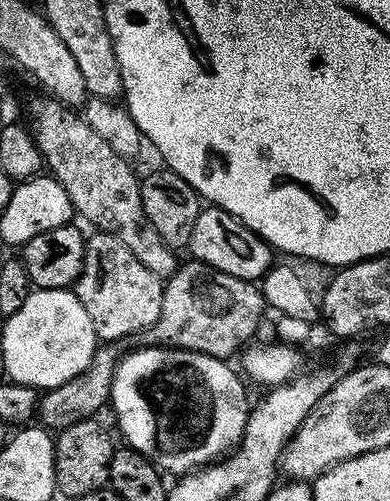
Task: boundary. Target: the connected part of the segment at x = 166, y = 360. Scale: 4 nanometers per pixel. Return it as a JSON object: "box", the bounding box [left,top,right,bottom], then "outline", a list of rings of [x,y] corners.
{"box":[110,346,250,474],"outline":[[[139,346],[133,350],[125,351],[119,362],[116,363],[114,378],[112,379],[112,394],[110,397],[110,409],[116,415],[116,424],[124,435],[123,443],[134,451],[140,452],[150,463],[156,465],[161,473],[176,472],[175,474],[187,474],[197,471],[207,465],[217,463],[221,458],[227,457],[235,449],[244,436],[250,403],[248,404],[248,392],[244,389],[245,381],[241,373],[231,368],[228,360],[219,360],[210,354],[191,352],[185,348],[170,348],[167,346]]]}

